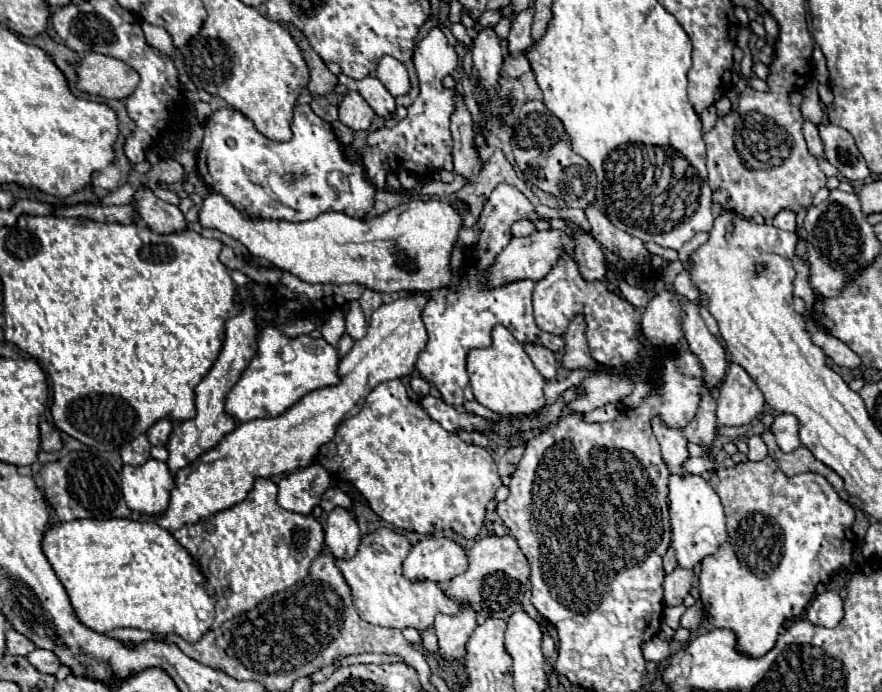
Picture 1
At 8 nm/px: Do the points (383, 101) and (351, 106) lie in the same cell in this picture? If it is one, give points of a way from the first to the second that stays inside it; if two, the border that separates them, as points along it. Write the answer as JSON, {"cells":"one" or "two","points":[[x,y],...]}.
{"cells":"two","points":[[348,90],[359,92],[376,115]]}

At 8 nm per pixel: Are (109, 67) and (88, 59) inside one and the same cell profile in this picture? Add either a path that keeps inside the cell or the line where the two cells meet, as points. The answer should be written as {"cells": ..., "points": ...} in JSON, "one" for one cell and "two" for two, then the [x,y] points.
{"cells":"one","points":[[100,59]]}

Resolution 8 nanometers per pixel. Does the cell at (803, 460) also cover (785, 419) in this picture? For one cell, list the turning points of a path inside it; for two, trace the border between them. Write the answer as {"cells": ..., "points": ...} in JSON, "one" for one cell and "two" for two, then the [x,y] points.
{"cells":"two","points":[[766,430],[771,431],[781,452],[791,453],[802,445]]}

